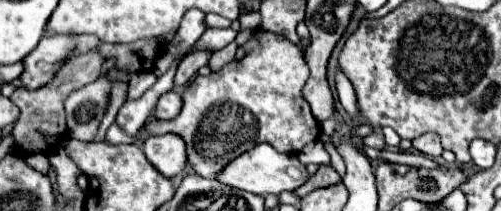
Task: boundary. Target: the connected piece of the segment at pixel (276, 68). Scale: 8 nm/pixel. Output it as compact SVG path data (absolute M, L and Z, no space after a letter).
M257 29L257 31L253 33L253 37L251 37L245 45L241 45L241 47L237 49L235 59L233 59L229 65L225 65L219 73L211 73L211 75L205 75L205 77L197 75L197 77L187 85L187 89L185 89L185 93L183 93L183 109L181 109L181 113L179 113L175 119L169 119L169 121L151 121L151 123L147 125L147 135L145 135L145 139L147 139L149 135L163 135L163 133L177 133L177 135L181 135L181 137L185 139L185 145L187 145L189 165L193 165L193 169L195 169L201 177L209 177L209 179L213 179L215 173L221 171L233 157L239 157L241 153L245 153L245 151L249 151L249 149L253 149L255 145L265 143L265 141L267 141L271 147L275 147L279 153L299 153L307 143L317 141L319 135L321 135L319 123L317 123L317 119L313 117L313 113L311 113L311 109L309 109L309 103L307 103L305 97L303 97L303 85L307 83L307 79L309 79L309 69L307 69L307 63L303 61L301 49L299 49L297 45L293 45L289 39L281 39L281 37L275 35L275 33L265 33L265 31Z

